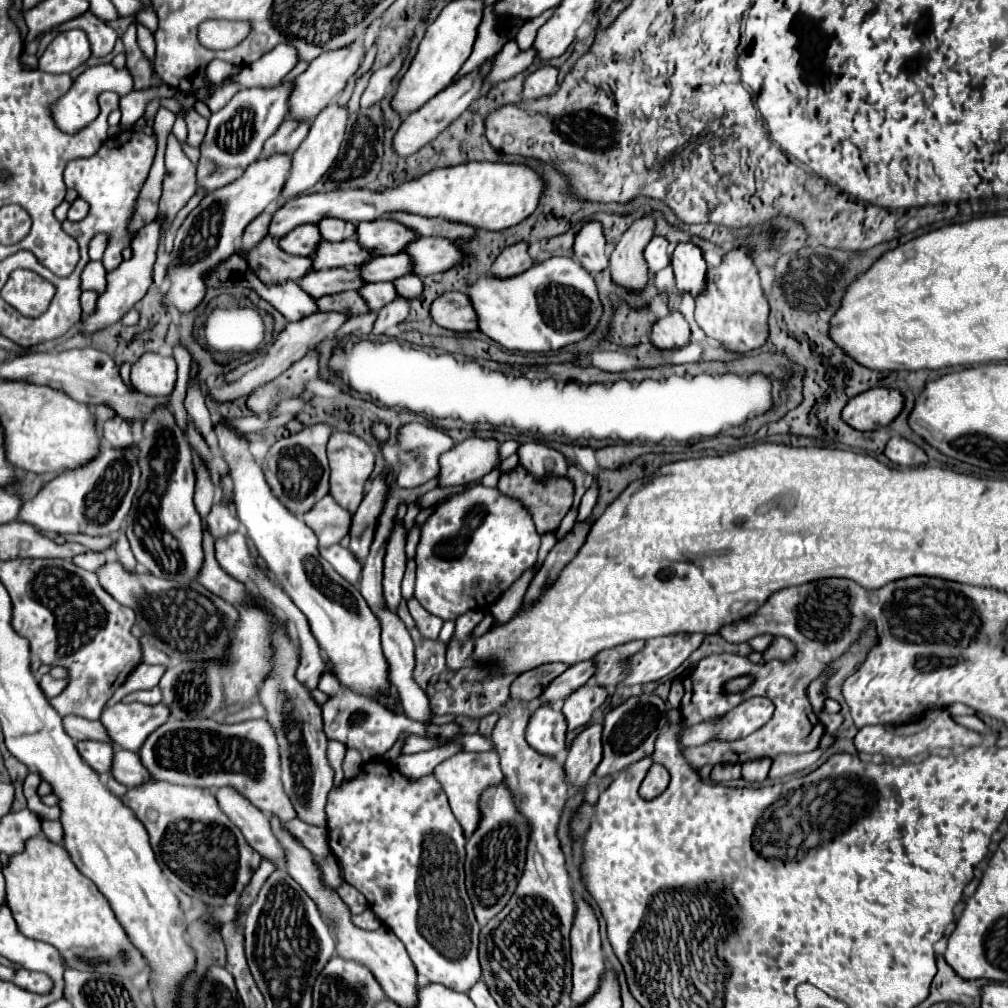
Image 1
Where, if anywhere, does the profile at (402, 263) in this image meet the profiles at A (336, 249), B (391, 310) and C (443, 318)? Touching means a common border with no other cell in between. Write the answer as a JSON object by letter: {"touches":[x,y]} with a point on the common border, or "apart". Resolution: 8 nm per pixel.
{"A":{"touches":[367,261]},"B":"apart","C":"apart"}

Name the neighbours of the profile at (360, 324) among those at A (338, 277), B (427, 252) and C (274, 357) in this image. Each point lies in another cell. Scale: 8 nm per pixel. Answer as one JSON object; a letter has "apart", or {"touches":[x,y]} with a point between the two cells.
{"A":"apart","B":"apart","C":{"touches":[341,326]}}

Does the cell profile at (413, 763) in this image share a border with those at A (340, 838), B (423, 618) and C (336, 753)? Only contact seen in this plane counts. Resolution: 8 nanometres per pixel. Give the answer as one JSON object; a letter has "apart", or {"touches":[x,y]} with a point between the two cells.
{"A":{"touches":[407,775]},"B":"apart","C":"apart"}

